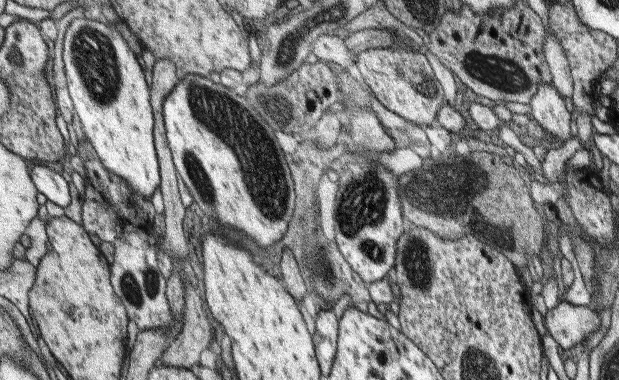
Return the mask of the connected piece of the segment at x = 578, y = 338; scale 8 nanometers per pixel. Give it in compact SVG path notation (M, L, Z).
M564 301L547 309L543 318L548 336L564 350L578 342L582 344L586 336L597 330L600 322L598 313L592 307L574 306Z

